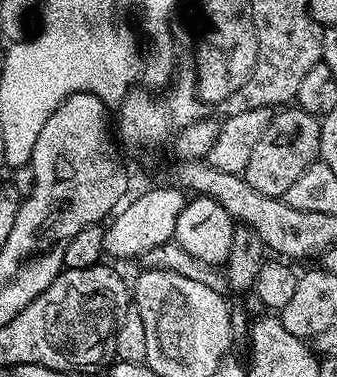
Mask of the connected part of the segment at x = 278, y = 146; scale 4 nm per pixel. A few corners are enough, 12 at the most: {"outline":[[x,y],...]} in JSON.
{"outline":[[285,106],[243,175],[281,198],[318,163],[321,120]]}

